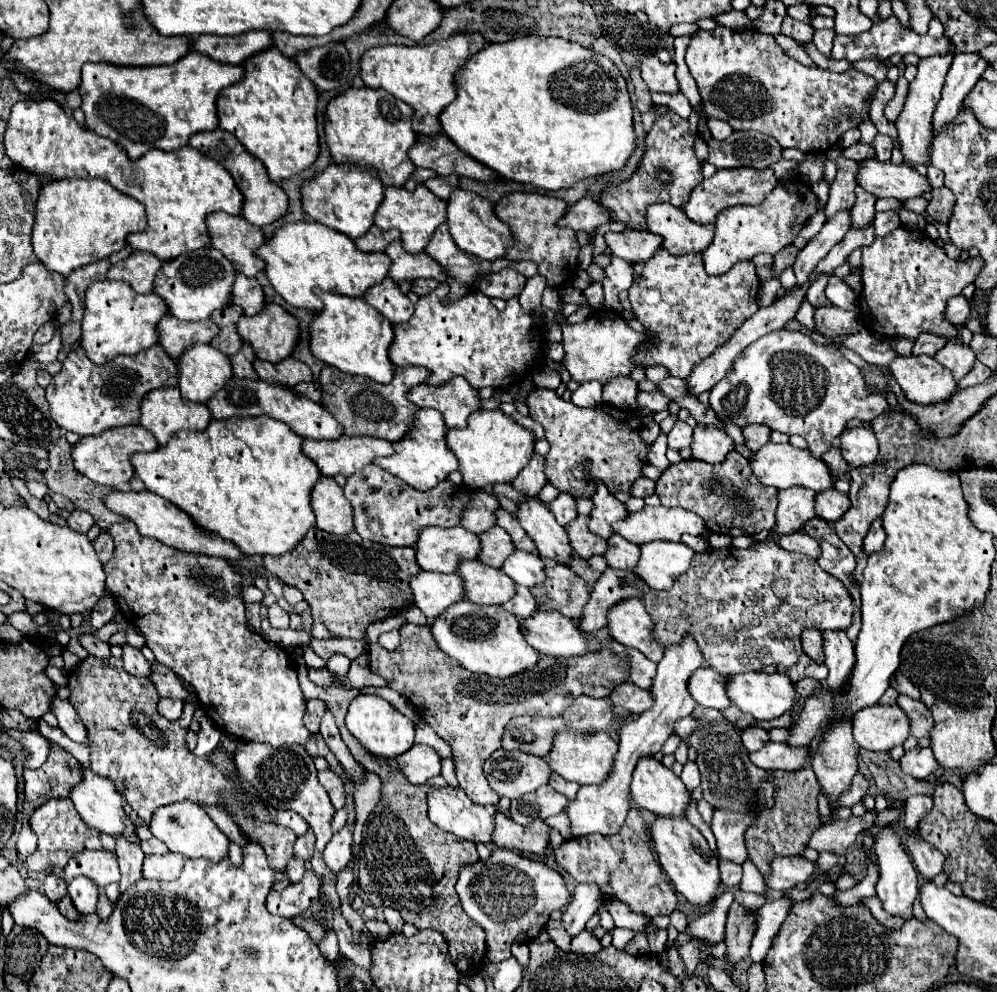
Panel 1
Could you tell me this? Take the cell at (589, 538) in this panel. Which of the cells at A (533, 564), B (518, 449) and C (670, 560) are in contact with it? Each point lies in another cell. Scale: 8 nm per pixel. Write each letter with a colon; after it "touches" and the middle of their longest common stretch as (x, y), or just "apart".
A: apart
B: apart
C: apart

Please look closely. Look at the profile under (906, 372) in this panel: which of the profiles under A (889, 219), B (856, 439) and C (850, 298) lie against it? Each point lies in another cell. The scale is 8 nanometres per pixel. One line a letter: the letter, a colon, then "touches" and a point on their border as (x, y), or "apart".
A: apart
B: apart
C: apart

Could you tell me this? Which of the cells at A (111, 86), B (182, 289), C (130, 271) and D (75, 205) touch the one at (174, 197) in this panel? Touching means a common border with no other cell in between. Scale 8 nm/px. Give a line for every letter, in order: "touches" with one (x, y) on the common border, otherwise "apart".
A: touches (126, 150)
B: touches (185, 252)
C: touches (150, 253)
D: touches (118, 191)

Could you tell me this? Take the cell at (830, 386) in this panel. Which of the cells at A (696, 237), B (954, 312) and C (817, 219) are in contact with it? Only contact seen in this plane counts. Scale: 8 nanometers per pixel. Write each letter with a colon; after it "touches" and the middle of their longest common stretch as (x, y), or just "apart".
A: apart
B: apart
C: apart

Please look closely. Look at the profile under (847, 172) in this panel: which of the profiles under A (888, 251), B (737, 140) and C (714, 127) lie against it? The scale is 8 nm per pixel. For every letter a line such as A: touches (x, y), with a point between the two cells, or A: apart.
A: apart
B: apart
C: apart

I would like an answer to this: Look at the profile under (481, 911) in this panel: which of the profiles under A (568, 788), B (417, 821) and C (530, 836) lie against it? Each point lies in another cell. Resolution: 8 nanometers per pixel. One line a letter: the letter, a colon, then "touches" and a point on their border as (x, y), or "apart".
A: apart
B: touches (465, 911)
C: touches (508, 849)

